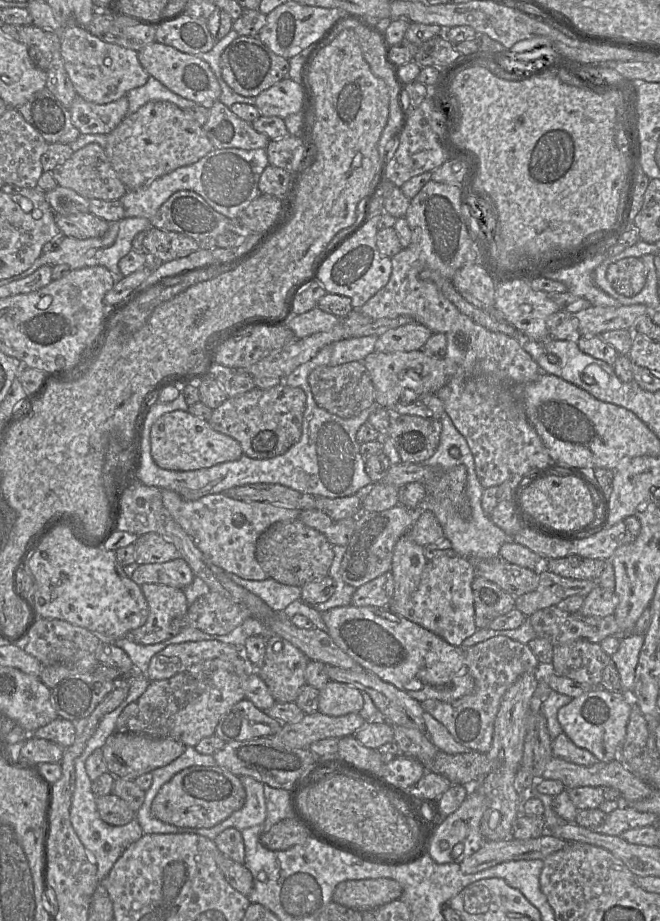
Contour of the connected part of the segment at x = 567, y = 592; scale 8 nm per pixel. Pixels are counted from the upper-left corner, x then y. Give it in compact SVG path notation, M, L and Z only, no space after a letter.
M539 568L539 583L535 590L515 597L515 608L526 617L536 611L556 605L561 600L580 595L586 597L597 585L597 580L566 578L545 568Z

